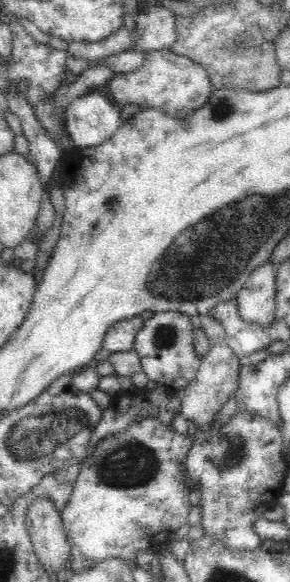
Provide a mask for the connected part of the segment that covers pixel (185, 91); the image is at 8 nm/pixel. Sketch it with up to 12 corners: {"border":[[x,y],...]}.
{"border":[[168,50],[116,73],[107,90],[185,119],[211,98],[205,67]]}

